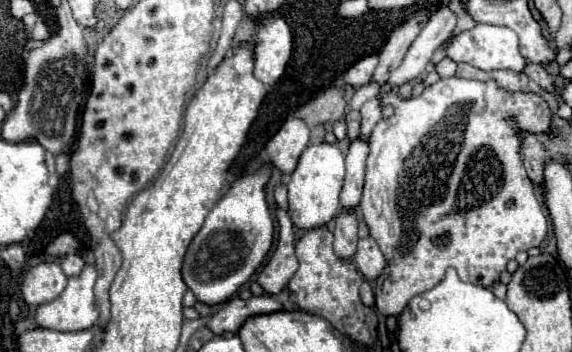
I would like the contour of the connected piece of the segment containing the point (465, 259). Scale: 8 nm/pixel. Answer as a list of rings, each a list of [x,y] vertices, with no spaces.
[[[449,77],[449,79],[439,79],[437,83],[429,85],[423,89],[423,93],[419,93],[417,97],[411,99],[399,99],[395,103],[391,103],[395,113],[389,119],[381,119],[371,137],[369,137],[369,157],[367,157],[367,175],[365,175],[365,189],[363,189],[363,197],[359,203],[361,215],[369,227],[369,235],[377,241],[379,249],[383,251],[387,265],[385,265],[385,273],[383,273],[383,283],[381,277],[377,281],[375,287],[375,309],[383,315],[399,315],[405,307],[407,301],[411,301],[411,297],[435,287],[443,277],[447,267],[457,269],[459,277],[467,283],[473,285],[481,285],[481,287],[491,287],[499,281],[501,271],[507,267],[509,259],[513,259],[519,251],[527,251],[533,245],[539,247],[547,235],[547,217],[543,213],[543,207],[539,205],[535,194],[535,186],[531,183],[531,179],[527,177],[527,171],[523,169],[523,157],[521,157],[521,143],[523,143],[523,133],[543,133],[543,135],[555,135],[551,131],[551,111],[549,105],[545,103],[545,99],[541,95],[533,95],[533,93],[511,93],[505,89],[499,89],[497,81],[475,81],[475,79],[461,79],[461,77]]]

